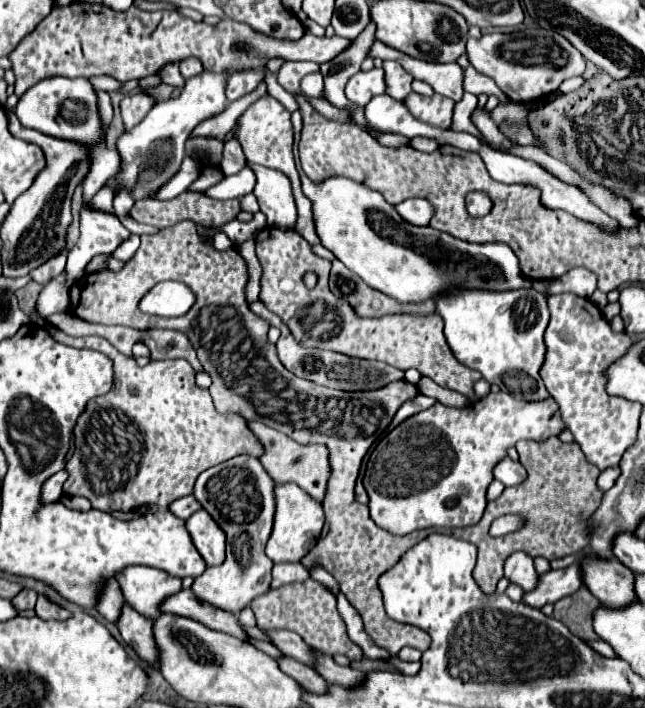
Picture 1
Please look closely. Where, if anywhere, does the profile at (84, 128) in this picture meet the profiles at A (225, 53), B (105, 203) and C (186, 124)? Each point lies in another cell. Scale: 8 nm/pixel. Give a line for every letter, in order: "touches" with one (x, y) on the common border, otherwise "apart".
A: touches (54, 77)
B: touches (95, 194)
C: touches (118, 169)

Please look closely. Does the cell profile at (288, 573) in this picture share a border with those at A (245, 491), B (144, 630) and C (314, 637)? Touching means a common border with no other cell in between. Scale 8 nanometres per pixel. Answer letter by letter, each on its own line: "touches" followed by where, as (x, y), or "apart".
A: touches (272, 576)
B: apart
C: touches (289, 583)

